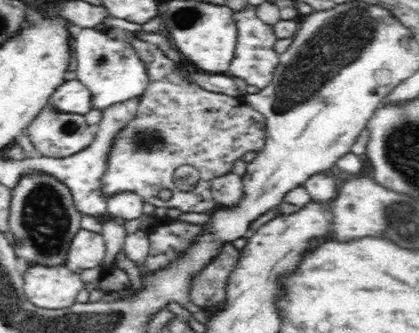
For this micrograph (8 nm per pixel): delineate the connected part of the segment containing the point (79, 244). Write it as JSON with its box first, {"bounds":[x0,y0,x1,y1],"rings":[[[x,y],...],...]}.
{"bounds":[68,229,107,271],"rings":[[[81,229],[73,237],[68,254],[68,268],[72,271],[89,270],[103,264],[107,254],[102,233]]]}

